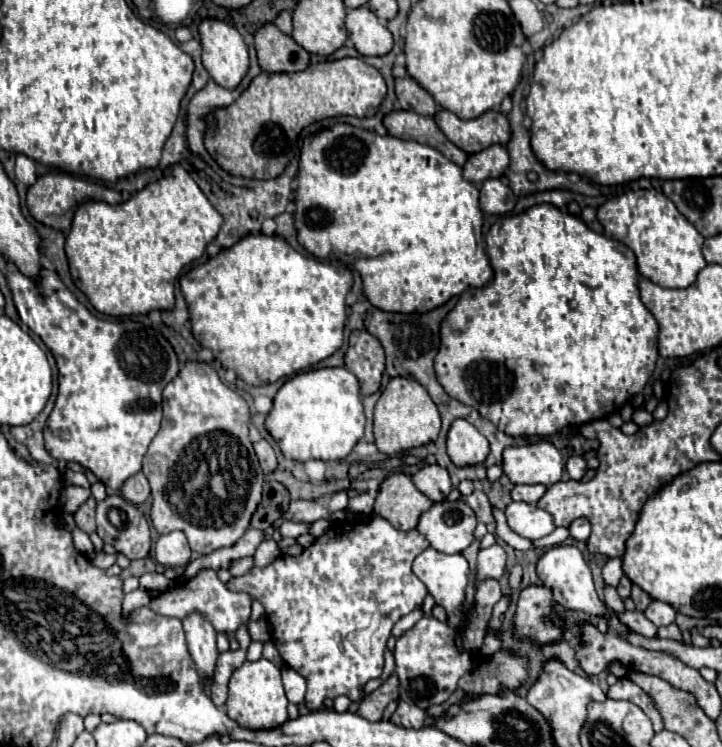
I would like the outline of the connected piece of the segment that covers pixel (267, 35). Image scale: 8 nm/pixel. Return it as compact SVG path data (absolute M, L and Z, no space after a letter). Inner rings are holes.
M266 24L256 32L254 46L264 72L300 72L310 64L310 54L274 24Z

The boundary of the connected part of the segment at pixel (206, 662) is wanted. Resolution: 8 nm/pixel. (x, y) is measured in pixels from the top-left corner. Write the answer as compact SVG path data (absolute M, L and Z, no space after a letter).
M190 612L184 620L184 634L188 642L188 650L192 654L192 660L196 664L196 670L200 676L214 674L216 660L220 656L216 648L216 630L214 626L204 618L202 612Z

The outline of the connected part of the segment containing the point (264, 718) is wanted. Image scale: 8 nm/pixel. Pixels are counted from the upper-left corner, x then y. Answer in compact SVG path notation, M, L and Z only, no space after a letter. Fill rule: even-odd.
M264 658L256 662L246 660L240 668L236 668L228 684L226 714L248 730L274 730L288 722L288 698L282 686L280 670Z

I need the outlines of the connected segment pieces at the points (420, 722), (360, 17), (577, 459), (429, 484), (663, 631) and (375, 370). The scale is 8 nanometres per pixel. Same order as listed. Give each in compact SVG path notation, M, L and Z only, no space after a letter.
M398 700L398 708L392 716L394 724L400 724L404 728L422 728L424 726L424 710L418 708L416 704L408 704L404 700Z
M368 6L350 10L346 16L346 30L354 48L362 56L384 56L392 50L394 38L390 30L376 18Z
M570 456L566 462L566 472L568 472L568 478L582 480L586 474L586 460L582 456Z
M428 464L424 468L420 468L414 476L412 476L414 486L426 494L432 502L440 504L444 502L444 498L450 494L452 490L452 482L448 476L446 468L440 468L438 464Z
M670 624L670 626L664 626L664 628L658 628L658 638L670 638L670 640L676 640L676 642L682 642L682 630L678 628L678 624Z
M354 330L348 344L344 362L346 368L358 376L362 396L378 392L384 372L384 348L380 340L366 330Z

